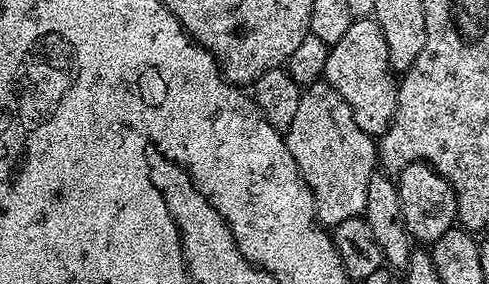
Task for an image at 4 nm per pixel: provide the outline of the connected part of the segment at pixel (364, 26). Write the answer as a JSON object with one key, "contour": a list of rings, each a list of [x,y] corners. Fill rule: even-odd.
{"contour":[[[375,19],[353,20],[350,31],[346,31],[346,35],[342,35],[342,39],[338,39],[338,43],[334,43],[329,48],[323,80],[332,85],[334,91],[338,91],[338,95],[342,95],[342,99],[346,99],[346,103],[354,115],[354,123],[358,123],[358,127],[362,131],[369,133],[373,139],[379,138],[387,131],[388,124],[392,121],[396,110],[397,82],[388,68],[386,39]]]}

